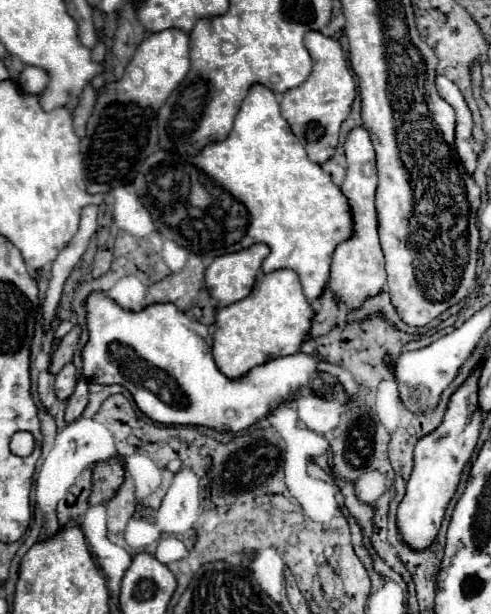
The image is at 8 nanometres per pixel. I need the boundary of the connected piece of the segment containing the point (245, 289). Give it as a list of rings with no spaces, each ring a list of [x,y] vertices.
[[[255,244],[241,252],[217,256],[205,272],[205,286],[209,294],[219,302],[219,306],[229,306],[243,300],[249,296],[267,256],[269,248],[265,244]]]

